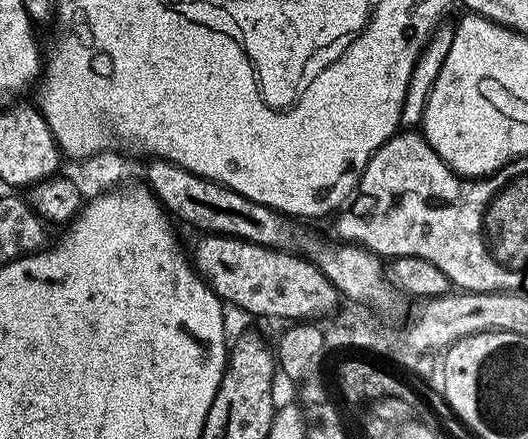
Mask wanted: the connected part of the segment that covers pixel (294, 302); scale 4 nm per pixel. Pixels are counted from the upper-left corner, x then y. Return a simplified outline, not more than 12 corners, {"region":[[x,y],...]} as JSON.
{"region":[[205,234],[191,248],[212,295],[309,322],[339,301],[300,254]]}

